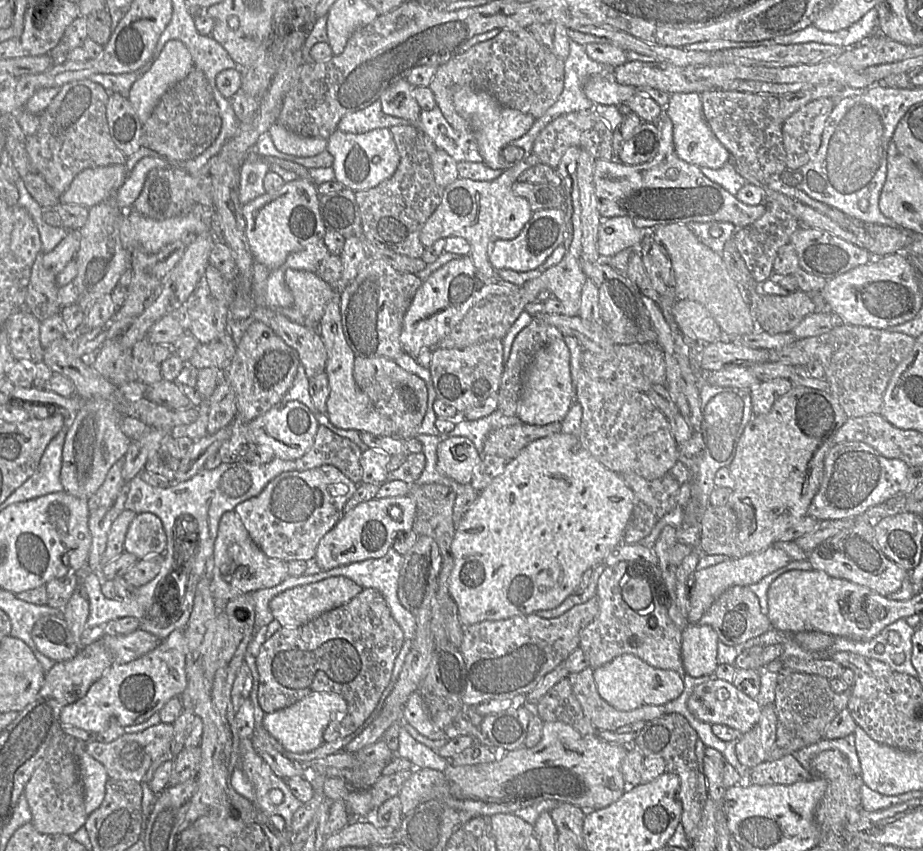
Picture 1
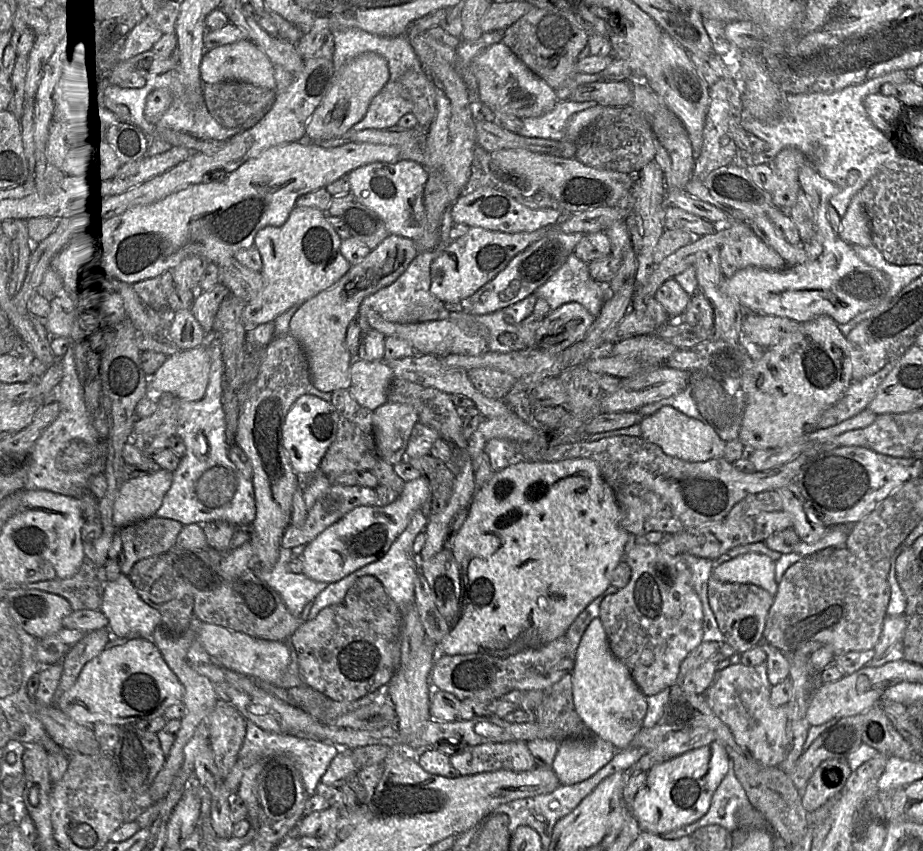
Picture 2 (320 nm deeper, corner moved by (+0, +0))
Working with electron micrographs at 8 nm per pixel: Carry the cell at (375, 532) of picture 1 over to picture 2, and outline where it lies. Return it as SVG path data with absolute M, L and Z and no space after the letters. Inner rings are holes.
M420 476L407 482L398 498L389 505L354 508L303 547L303 573L310 579L333 583L377 561L388 552L395 539L405 530L414 513L421 510L428 493L428 481Z

